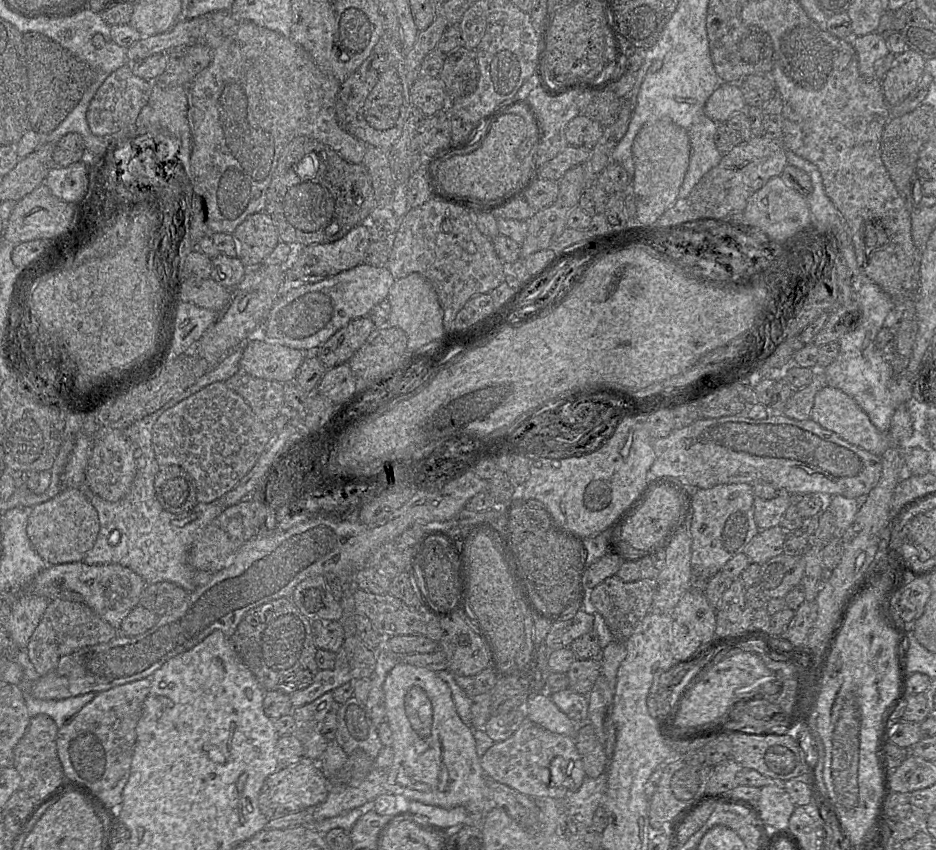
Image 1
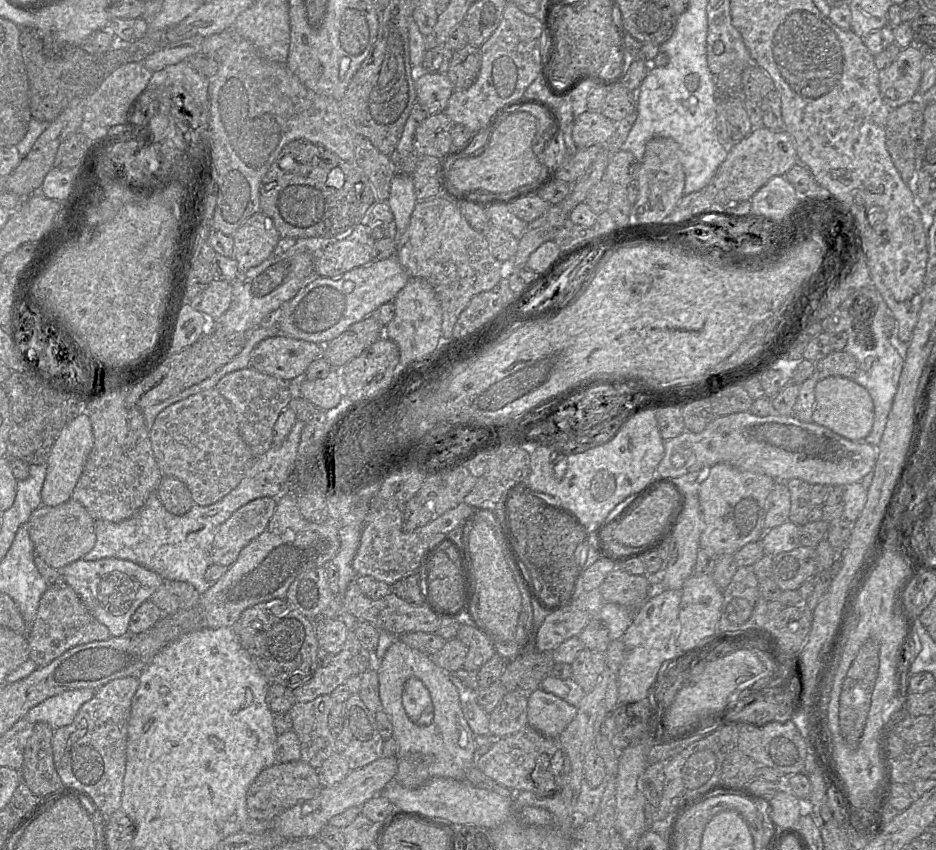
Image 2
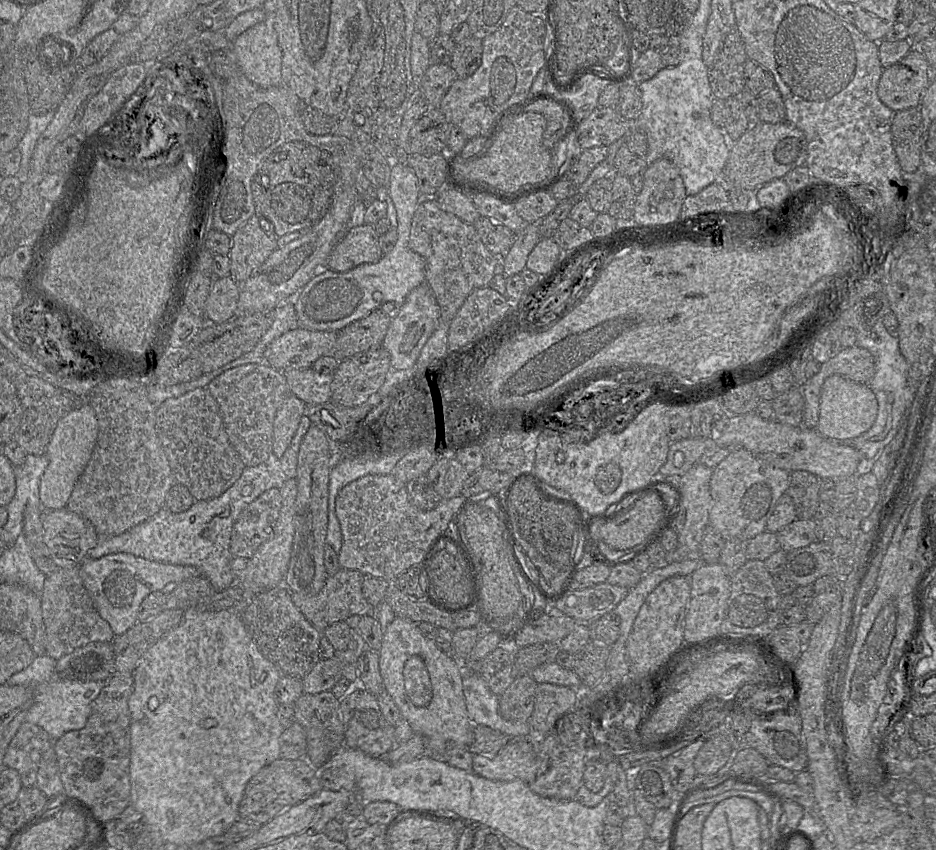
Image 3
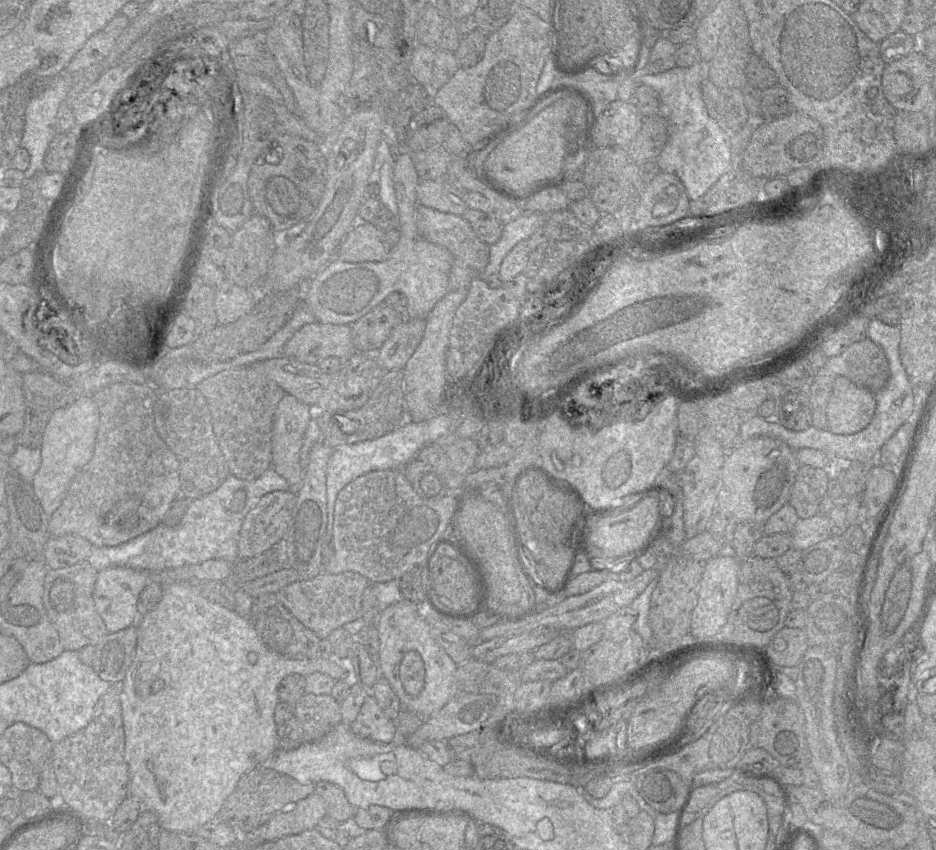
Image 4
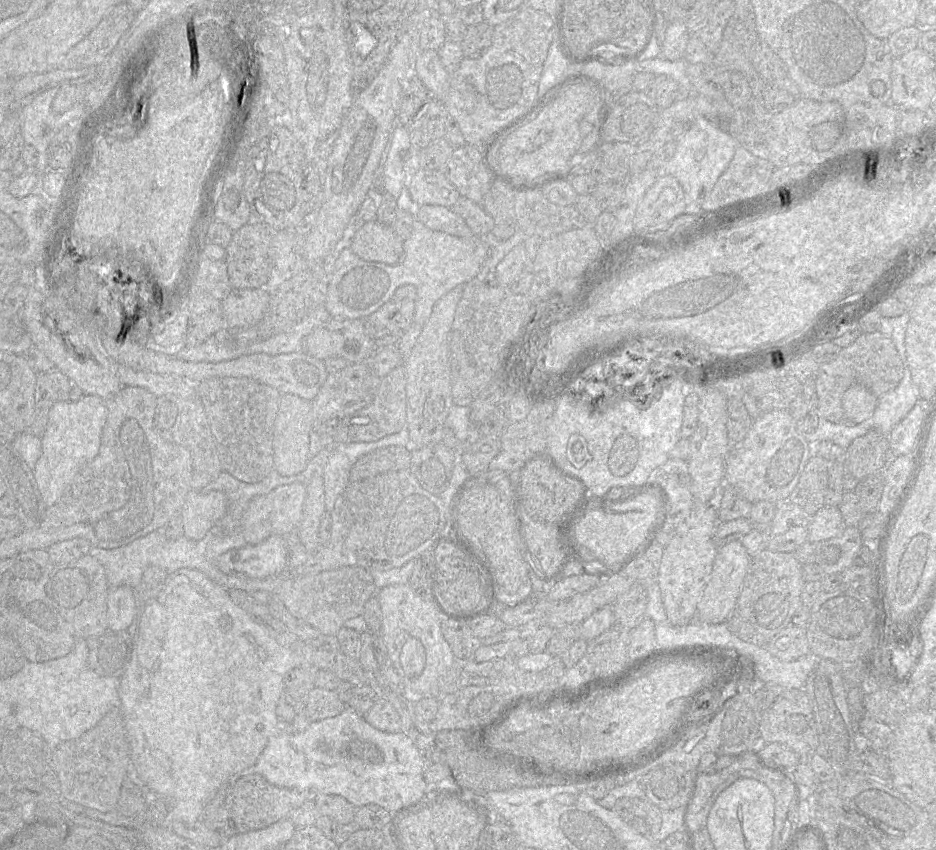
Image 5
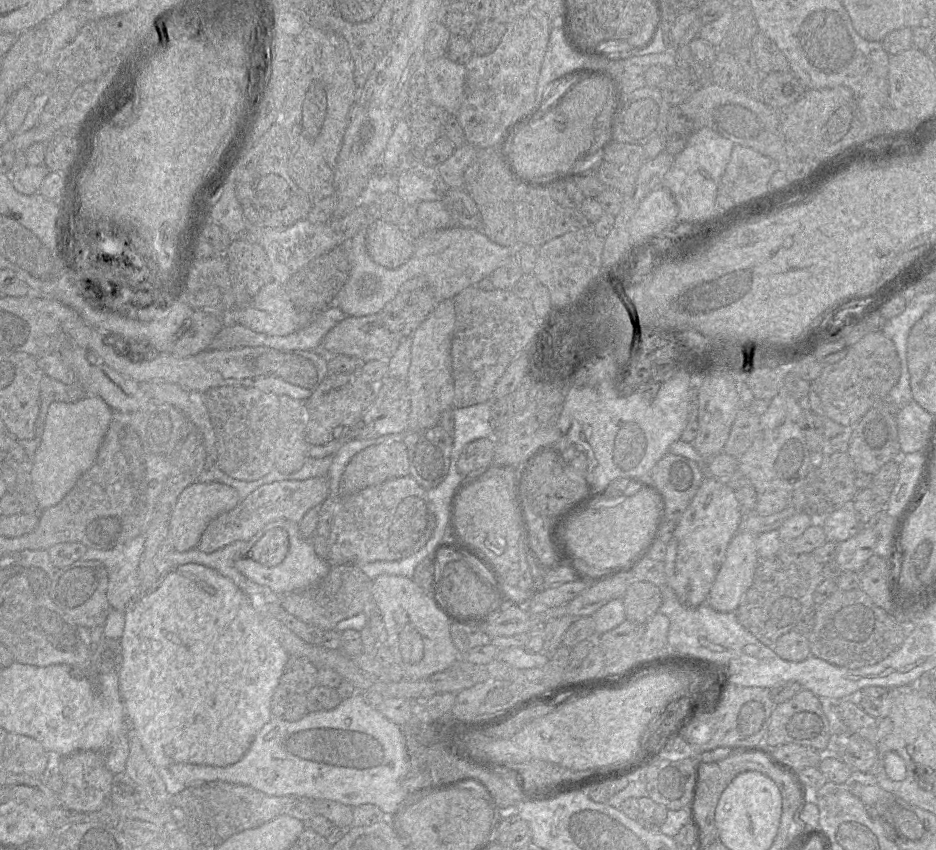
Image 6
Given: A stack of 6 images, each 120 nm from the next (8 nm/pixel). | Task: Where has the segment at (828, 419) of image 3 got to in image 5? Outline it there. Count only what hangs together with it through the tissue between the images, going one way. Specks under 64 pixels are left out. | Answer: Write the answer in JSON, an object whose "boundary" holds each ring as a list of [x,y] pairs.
{"boundary":[[[861,384],[851,385],[842,396],[842,407],[845,415],[846,422],[839,423],[855,423],[868,419],[872,414],[877,404],[877,397],[870,392],[865,386]]]}

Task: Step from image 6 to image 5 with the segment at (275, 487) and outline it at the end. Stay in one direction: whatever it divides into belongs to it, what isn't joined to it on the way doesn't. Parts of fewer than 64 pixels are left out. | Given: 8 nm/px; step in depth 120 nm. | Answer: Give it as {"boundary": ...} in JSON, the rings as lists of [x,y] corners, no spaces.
{"boundary":[[[300,482],[282,485],[269,493],[254,498],[240,520],[241,532],[249,545],[263,542],[272,535],[285,536],[299,525],[303,504],[306,499],[306,486]]]}

